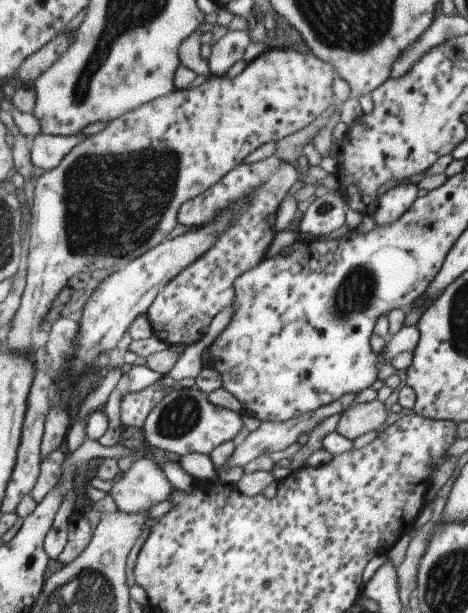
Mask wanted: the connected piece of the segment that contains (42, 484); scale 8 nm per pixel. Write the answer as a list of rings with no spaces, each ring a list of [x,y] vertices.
[[[60,450],[50,452],[40,461],[40,473],[30,492],[36,504],[39,504],[60,482],[65,469],[62,467],[67,455]]]

